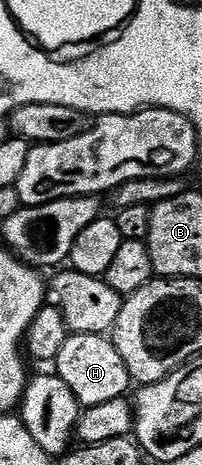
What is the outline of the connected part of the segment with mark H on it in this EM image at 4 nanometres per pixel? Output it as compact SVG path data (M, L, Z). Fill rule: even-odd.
M80 332L68 335L65 346L61 346L61 354L57 354L57 358L53 361L53 368L65 382L65 386L69 386L69 390L73 390L77 402L83 408L101 406L101 402L113 402L113 398L127 396L129 392L127 387L132 387L133 384L129 370L125 366L125 358L121 358L121 354L117 354L115 343L106 335L94 336Z

